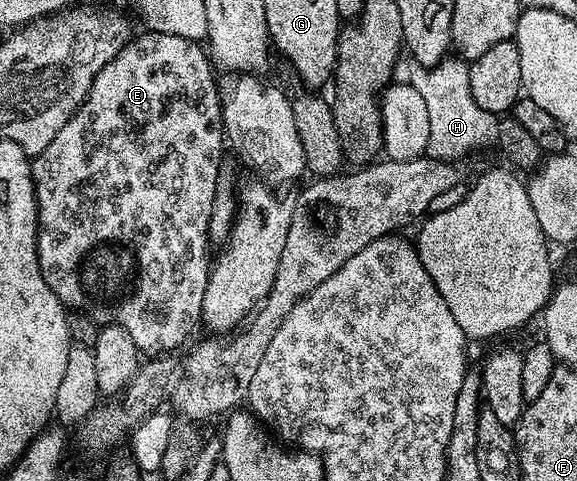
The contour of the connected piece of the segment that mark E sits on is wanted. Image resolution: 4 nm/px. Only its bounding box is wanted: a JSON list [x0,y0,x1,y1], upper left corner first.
[32,30,223,354]

